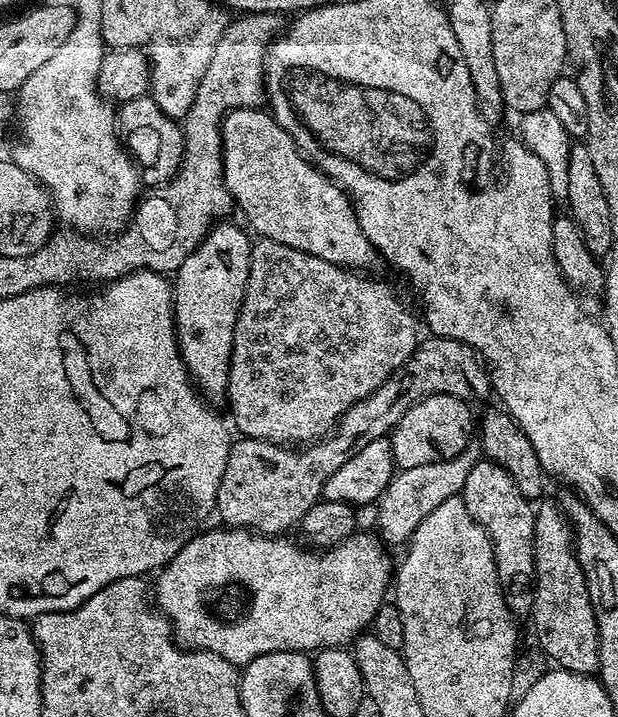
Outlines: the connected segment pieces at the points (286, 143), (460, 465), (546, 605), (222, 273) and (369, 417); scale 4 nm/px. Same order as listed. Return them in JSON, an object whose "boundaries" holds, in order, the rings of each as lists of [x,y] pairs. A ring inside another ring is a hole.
{"boundaries":[[[[259,107],[239,108],[228,113],[220,125],[220,146],[224,177],[232,195],[232,203],[238,212],[240,208],[241,214],[248,219],[247,227],[253,233],[256,231],[257,237],[282,242],[282,246],[314,254],[314,258],[326,258],[326,262],[334,262],[339,268],[368,270],[364,268],[378,260],[376,248],[362,233],[348,193],[308,161],[296,144],[296,139],[286,130],[282,130],[282,126],[272,117],[271,111]]],[[[470,442],[462,454],[455,455],[454,458],[397,471],[377,501],[375,509],[378,526],[376,532],[385,545],[405,545],[411,539],[413,531],[430,513],[433,513],[442,502],[446,502],[447,498],[457,496],[463,491],[467,475],[481,458],[479,443]]],[[[559,503],[543,504],[535,509],[536,540],[532,553],[536,563],[536,589],[530,613],[532,628],[541,650],[552,659],[555,667],[583,676],[596,676],[600,670],[598,622],[588,597],[582,566],[576,557],[572,526],[561,512]]],[[[228,223],[215,224],[198,250],[174,274],[176,341],[180,344],[180,356],[197,389],[209,401],[219,396],[221,399],[228,390],[234,326],[248,285],[253,246],[243,227]]],[[[425,335],[416,345],[414,354],[405,362],[396,373],[386,382],[350,408],[340,419],[334,431],[325,436],[319,442],[313,442],[307,446],[285,446],[283,444],[271,444],[265,440],[250,440],[240,438],[229,447],[226,458],[226,470],[222,474],[222,482],[218,482],[218,494],[216,495],[215,511],[225,525],[233,528],[246,528],[265,536],[275,536],[287,533],[287,528],[295,529],[306,510],[317,504],[322,499],[324,487],[330,478],[338,470],[338,466],[346,466],[362,446],[370,446],[370,442],[383,440],[391,433],[392,429],[402,422],[402,414],[410,410],[419,400],[428,396],[453,396],[459,400],[475,402],[484,400],[493,395],[492,377],[484,359],[476,353],[475,348],[466,346],[461,340],[451,340],[445,336]]]]}

